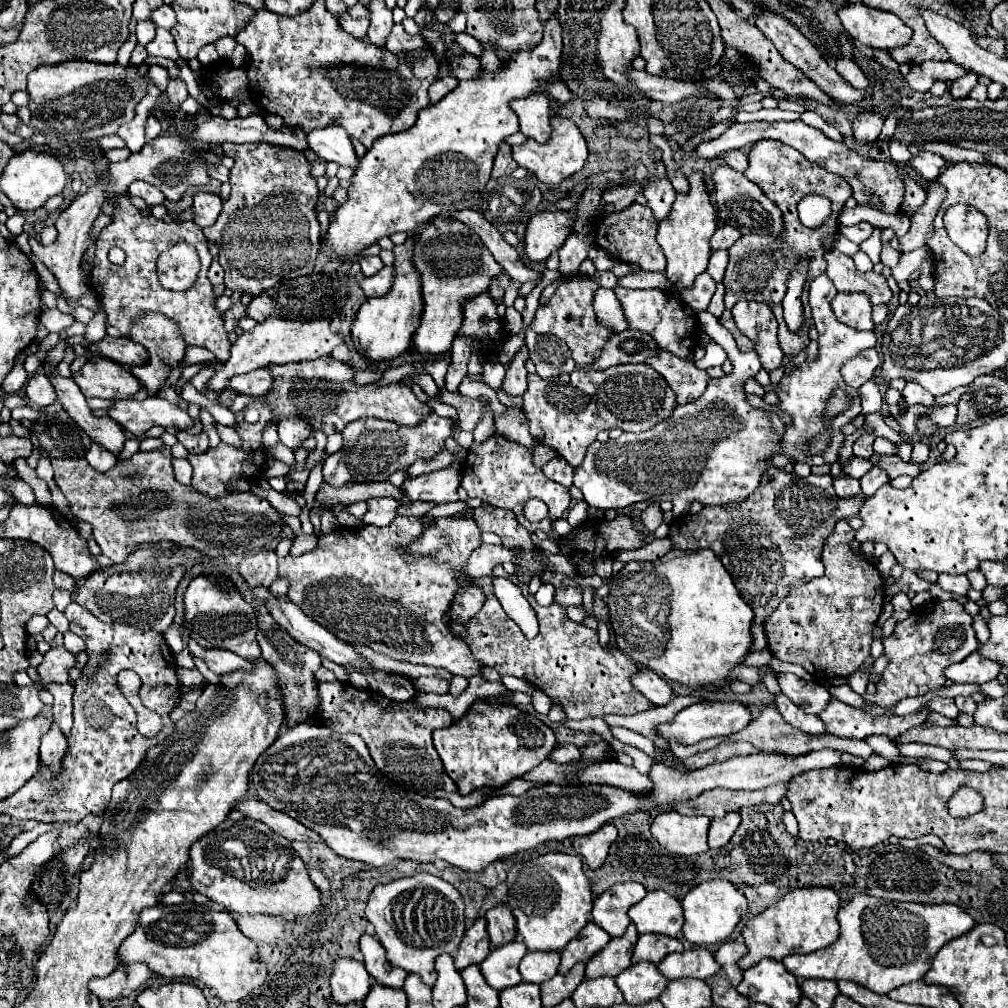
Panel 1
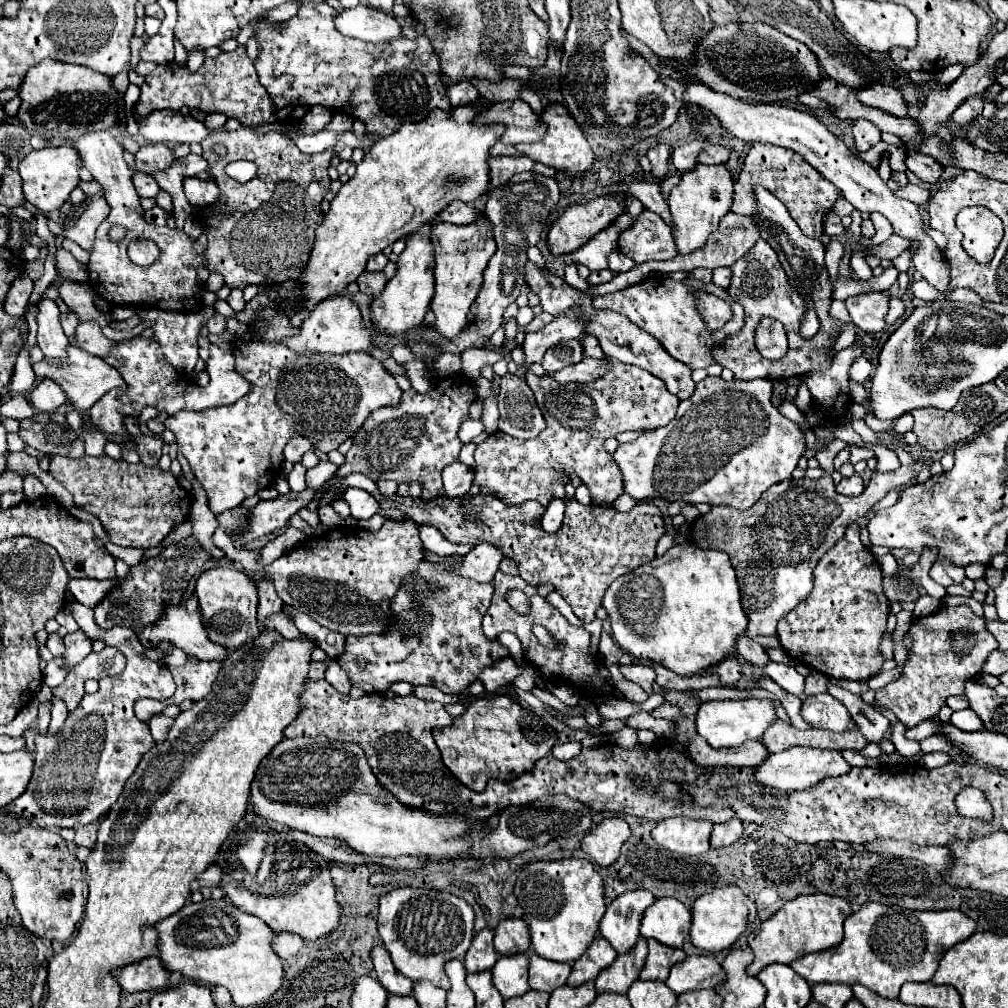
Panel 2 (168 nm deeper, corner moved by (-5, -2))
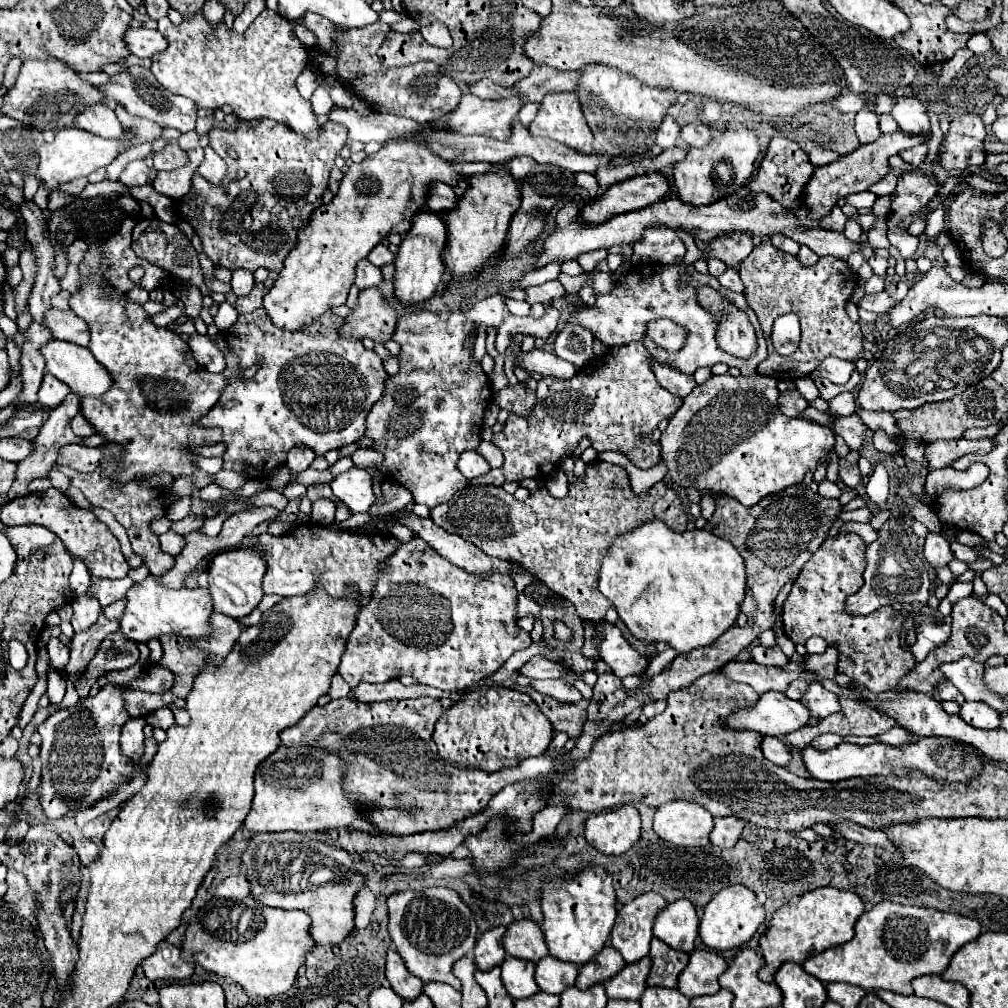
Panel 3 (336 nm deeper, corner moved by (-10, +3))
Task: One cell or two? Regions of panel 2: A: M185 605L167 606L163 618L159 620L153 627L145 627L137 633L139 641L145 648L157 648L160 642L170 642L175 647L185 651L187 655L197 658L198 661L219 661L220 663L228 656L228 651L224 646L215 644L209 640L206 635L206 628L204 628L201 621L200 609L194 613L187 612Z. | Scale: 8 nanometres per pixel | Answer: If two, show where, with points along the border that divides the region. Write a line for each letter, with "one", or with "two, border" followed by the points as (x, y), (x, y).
A: one

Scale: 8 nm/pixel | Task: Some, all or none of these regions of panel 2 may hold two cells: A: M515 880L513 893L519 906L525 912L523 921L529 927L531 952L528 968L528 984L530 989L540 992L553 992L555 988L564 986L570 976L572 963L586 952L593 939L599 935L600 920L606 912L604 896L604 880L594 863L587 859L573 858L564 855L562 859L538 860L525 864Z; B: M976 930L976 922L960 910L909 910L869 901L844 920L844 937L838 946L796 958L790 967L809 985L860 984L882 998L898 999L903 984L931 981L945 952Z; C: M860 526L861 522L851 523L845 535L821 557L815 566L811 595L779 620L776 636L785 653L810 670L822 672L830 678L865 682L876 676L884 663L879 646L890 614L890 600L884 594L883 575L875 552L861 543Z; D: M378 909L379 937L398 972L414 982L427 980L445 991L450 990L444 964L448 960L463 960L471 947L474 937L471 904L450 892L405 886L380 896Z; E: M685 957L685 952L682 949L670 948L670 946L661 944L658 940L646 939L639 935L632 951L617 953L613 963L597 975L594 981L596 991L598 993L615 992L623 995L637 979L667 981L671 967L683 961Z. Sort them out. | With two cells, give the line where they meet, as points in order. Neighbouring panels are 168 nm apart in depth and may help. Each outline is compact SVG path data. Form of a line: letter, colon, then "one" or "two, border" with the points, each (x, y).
A: two, border (531, 952), (551, 960), (571, 964)
B: one
C: one
D: one
E: two, border (646, 939), (647, 952), (641, 971), (638, 974), (639, 978)

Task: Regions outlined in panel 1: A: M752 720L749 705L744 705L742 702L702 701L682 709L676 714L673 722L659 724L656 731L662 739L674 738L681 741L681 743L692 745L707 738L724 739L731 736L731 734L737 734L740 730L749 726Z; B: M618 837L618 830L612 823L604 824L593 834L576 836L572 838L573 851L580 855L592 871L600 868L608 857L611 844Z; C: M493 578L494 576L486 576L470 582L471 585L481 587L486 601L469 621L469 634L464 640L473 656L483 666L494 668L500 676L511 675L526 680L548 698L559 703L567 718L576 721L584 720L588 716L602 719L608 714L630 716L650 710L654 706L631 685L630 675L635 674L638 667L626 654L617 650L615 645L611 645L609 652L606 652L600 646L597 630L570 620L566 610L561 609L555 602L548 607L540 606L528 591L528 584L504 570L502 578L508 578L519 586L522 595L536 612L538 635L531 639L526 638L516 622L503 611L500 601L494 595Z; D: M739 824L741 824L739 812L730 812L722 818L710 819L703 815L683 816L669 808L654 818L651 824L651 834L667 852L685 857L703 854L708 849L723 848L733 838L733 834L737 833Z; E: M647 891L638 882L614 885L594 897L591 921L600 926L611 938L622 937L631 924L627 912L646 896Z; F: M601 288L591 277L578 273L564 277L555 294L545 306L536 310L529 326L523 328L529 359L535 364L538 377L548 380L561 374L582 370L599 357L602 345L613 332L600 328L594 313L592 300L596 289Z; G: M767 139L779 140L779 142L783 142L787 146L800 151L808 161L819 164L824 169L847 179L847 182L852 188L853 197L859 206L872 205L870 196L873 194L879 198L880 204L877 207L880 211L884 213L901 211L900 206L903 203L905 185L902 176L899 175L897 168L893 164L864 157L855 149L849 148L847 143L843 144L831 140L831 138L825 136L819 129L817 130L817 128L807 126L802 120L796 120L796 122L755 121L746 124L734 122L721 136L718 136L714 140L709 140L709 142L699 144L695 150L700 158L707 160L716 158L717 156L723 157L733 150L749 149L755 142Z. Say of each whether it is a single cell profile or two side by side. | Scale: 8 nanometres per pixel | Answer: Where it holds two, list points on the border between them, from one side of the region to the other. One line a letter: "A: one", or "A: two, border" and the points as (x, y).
A: one
B: one
C: one
D: two, border (711, 819), (706, 839), (709, 848)
E: one
F: two, border (529, 326), (538, 333), (555, 334), (571, 353), (576, 368)
G: one

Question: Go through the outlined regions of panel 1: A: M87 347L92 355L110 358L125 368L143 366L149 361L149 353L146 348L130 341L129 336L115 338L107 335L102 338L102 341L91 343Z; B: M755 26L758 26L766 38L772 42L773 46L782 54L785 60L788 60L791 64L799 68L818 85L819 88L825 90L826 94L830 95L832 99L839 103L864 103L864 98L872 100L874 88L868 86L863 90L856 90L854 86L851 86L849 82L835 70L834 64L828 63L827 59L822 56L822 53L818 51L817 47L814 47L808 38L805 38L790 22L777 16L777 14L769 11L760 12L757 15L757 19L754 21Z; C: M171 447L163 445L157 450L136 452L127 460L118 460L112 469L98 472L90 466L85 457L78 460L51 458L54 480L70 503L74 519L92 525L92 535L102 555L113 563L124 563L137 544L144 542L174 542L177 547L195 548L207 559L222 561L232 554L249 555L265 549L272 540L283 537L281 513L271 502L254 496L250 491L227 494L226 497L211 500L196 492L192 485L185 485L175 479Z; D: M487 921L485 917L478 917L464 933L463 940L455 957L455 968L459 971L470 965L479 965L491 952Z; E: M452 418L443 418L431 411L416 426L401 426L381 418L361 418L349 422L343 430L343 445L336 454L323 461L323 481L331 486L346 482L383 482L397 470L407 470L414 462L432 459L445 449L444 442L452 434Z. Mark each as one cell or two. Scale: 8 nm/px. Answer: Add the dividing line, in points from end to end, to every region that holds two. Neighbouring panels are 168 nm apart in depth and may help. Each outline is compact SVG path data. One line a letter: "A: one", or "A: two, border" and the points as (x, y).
A: one
B: one
C: one
D: one
E: one

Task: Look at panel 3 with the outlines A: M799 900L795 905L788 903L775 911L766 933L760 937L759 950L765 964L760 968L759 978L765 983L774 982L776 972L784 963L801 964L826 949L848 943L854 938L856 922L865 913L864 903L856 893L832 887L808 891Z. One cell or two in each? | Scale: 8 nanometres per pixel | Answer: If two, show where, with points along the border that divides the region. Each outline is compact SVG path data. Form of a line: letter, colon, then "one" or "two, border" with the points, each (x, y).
A: one

